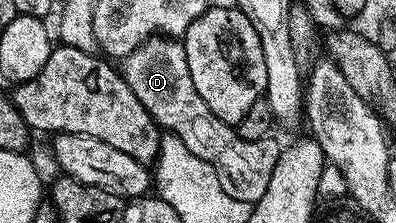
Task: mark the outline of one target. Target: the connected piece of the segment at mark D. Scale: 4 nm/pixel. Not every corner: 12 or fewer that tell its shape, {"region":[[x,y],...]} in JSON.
{"region":[[150,37],[120,62],[158,126],[256,203],[282,146],[245,141],[191,83],[180,40]]}

